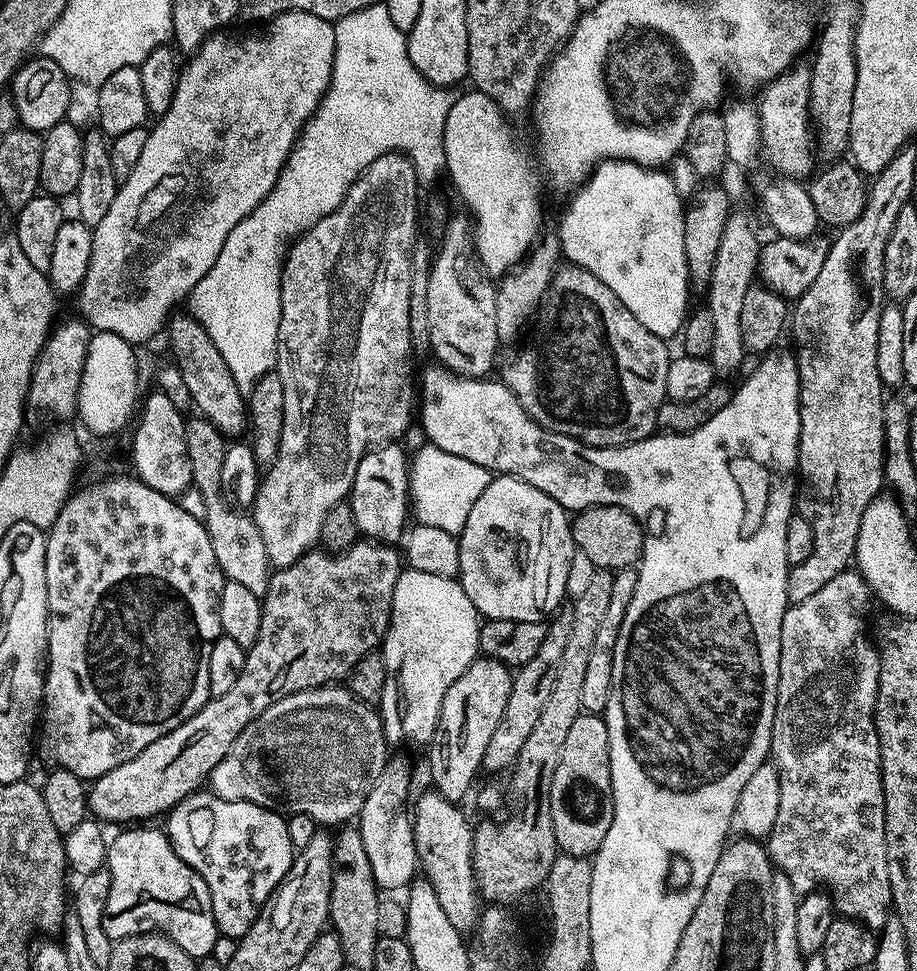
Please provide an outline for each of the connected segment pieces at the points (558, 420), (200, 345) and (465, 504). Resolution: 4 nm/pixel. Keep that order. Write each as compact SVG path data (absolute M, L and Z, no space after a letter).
M576 264L557 267L531 332L532 337L517 350L516 356L499 365L498 379L516 395L522 410L526 410L535 424L580 440L589 448L621 448L657 431L658 410L666 399L669 345L650 334L650 330L622 306L618 294L614 294L606 282L598 282L590 270L582 270Z
M176 314L166 325L166 337L172 347L175 367L180 369L186 387L190 389L195 411L205 416L225 438L240 438L248 428L248 405L245 395L236 382L234 374L230 374L230 366L226 366L222 354L218 354L218 346L210 342L210 334L190 314Z
M425 444L410 460L410 504L415 519L437 530L459 534L466 526L466 518L470 518L474 502L478 502L482 490L493 478L493 473L478 466L478 462L466 462L458 454L446 454L438 446Z

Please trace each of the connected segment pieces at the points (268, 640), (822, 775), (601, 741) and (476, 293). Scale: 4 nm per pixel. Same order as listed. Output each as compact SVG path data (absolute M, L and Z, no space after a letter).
M361 538L352 544L345 552L330 552L327 550L313 550L307 552L302 558L298 558L289 568L277 568L268 577L268 593L262 598L264 605L264 613L262 614L262 626L258 630L258 638L254 642L254 646L247 649L244 658L244 669L242 674L238 674L238 682L234 682L234 686L227 694L214 696L209 699L207 704L202 705L196 713L193 714L186 722L182 722L174 730L170 730L166 734L162 734L162 738L158 738L154 742L150 742L150 746L146 746L146 750L142 750L142 754L138 754L134 758L130 758L126 762L122 762L122 766L114 766L114 770L106 770L106 774L102 774L98 779L91 781L88 788L88 811L97 821L108 824L124 824L120 826L132 826L137 822L148 822L151 816L163 817L172 811L176 805L180 804L186 797L191 796L193 792L201 787L200 784L211 777L214 766L218 766L218 762L222 762L222 758L226 758L226 754L230 750L230 746L234 746L234 742L238 738L238 734L242 734L242 730L246 730L246 726L250 726L250 722L254 722L254 718L258 718L267 710L274 702L278 702L282 698L286 698L295 692L304 692L308 688L323 688L325 686L335 685L337 682L343 681L347 677L348 672L360 661L363 656L369 652L377 651L381 647L383 638L388 633L388 624L392 621L392 603L394 602L394 586L398 582L402 571L402 556L399 551L391 544L378 544L375 540Z
M846 570L842 574L838 574L838 578L830 578L830 582L826 582L826 586L822 586L822 590L818 590L815 594L810 594L810 598L806 598L806 602L798 602L797 604L789 604L788 609L784 612L782 618L782 630L780 631L780 661L778 662L778 690L776 691L776 709L774 710L774 722L772 723L772 746L770 749L771 763L775 764L776 769L780 771L780 789L778 790L778 818L774 822L774 830L766 837L766 847L768 850L768 858L772 861L775 871L779 875L785 876L792 883L792 889L798 893L815 892L821 888L826 890L830 897L835 911L841 917L849 920L858 920L865 928L869 930L880 930L886 921L890 918L890 905L892 902L892 891L888 885L888 855L884 849L884 787L882 786L882 778L880 777L880 743L876 734L876 699L878 698L878 674L880 673L880 650L875 643L868 641L868 636L864 633L864 615L868 612L868 600L870 601L870 593L868 584L855 570Z
M582 714L566 733L560 755L551 769L552 781L546 784L546 812L556 847L566 856L591 857L602 846L612 821L612 779L608 737L610 730L603 715Z
M453 215L443 225L440 250L431 260L427 287L431 355L456 376L484 378L497 367L496 347L502 344L496 317L497 285L480 266L474 221L471 215L463 215Z

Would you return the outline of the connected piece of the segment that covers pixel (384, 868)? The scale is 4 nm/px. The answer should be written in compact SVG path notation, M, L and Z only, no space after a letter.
M396 758L389 759L378 781L371 787L358 817L366 858L370 861L377 887L384 892L405 889L418 870L416 848L413 846L409 790L410 770L407 764Z

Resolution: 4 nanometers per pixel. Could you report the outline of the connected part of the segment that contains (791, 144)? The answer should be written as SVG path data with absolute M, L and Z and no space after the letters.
M797 62L770 84L763 85L759 93L758 111L760 114L760 150L763 159L773 168L773 173L784 178L803 181L811 177L812 152L814 156L814 129L809 117L810 74L807 63Z

